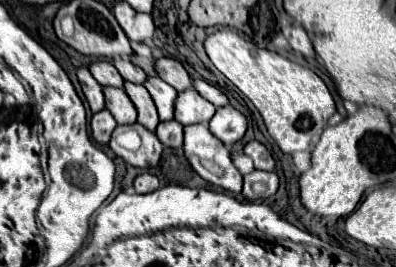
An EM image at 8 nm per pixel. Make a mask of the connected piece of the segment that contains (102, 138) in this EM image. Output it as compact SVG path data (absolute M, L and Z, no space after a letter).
M102 109L100 113L94 113L90 119L90 127L92 127L92 137L100 143L100 145L108 145L110 135L116 127L116 121L112 117L112 113L108 109Z

